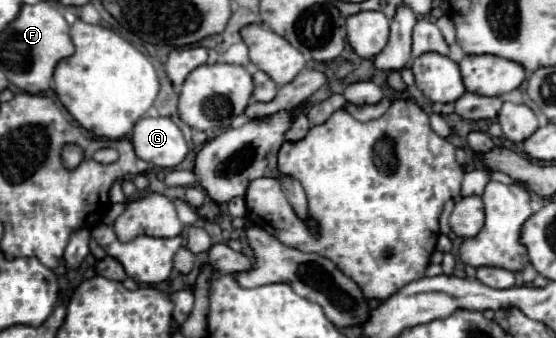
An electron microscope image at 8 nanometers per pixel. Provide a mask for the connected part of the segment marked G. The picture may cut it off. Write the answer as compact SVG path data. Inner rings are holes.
M142 118L132 130L136 156L158 168L174 168L188 154L180 128L170 118Z

